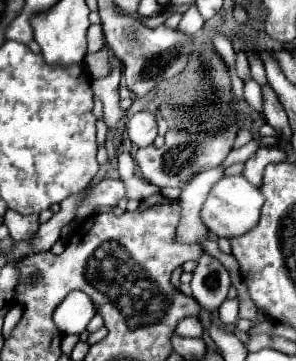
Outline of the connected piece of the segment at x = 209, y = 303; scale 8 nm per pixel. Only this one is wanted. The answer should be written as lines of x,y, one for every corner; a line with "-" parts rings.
203,252
197,268
193,270
193,280
191,280
193,298
209,312
215,312
225,302
229,286
231,280
225,266
219,264
207,252

